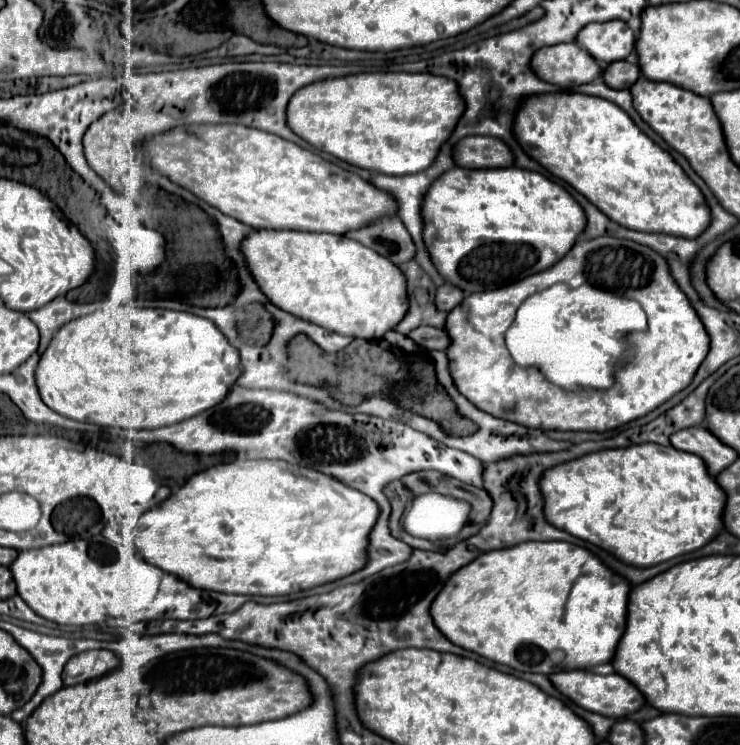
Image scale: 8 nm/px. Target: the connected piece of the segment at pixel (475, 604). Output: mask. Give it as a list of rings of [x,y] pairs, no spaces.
[[[524,542],[518,544],[514,548],[506,548],[506,550],[492,550],[482,554],[480,558],[476,558],[474,562],[470,562],[468,566],[460,568],[442,588],[442,592],[438,594],[438,598],[434,600],[430,614],[434,618],[434,624],[438,626],[438,630],[442,630],[442,634],[446,634],[446,638],[466,650],[472,650],[488,660],[506,664],[518,672],[538,672],[538,674],[556,674],[556,672],[570,672],[570,670],[592,670],[594,666],[612,662],[618,640],[622,638],[624,630],[626,630],[626,604],[628,604],[628,594],[630,594],[630,582],[616,574],[614,570],[610,570],[594,552],[590,552],[588,548],[576,546],[576,544],[568,544],[568,542]]]

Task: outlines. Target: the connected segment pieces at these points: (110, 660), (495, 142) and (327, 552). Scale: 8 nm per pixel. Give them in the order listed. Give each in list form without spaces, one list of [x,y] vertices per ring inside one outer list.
[[[88,650],[88,652],[76,654],[68,660],[64,668],[64,674],[62,674],[64,686],[74,686],[74,684],[88,682],[92,678],[100,678],[112,672],[114,668],[118,668],[118,664],[120,664],[120,658],[112,650]]]
[[[468,136],[454,146],[454,160],[462,168],[508,168],[514,154],[500,138]]]
[[[244,460],[244,462],[232,462],[232,464],[218,464],[204,472],[194,474],[176,494],[172,494],[166,502],[162,502],[158,508],[148,510],[140,518],[140,530],[136,534],[136,550],[142,554],[142,558],[164,572],[170,572],[178,576],[180,580],[186,580],[190,586],[198,586],[202,590],[214,590],[214,592],[226,592],[226,594],[260,594],[260,596],[286,596],[296,594],[302,590],[310,590],[320,584],[334,582],[338,578],[350,576],[362,566],[366,566],[366,546],[370,546],[368,534],[374,528],[374,522],[380,518],[380,506],[366,498],[366,494],[358,494],[358,490],[350,490],[344,482],[338,482],[338,478],[330,478],[328,474],[304,468],[304,466],[290,466],[282,460]]]

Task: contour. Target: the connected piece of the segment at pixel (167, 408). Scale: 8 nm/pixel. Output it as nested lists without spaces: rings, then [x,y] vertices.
[[[118,308],[62,326],[40,358],[36,384],[46,406],[66,418],[124,430],[150,430],[218,406],[240,374],[238,348],[208,318],[174,310]]]

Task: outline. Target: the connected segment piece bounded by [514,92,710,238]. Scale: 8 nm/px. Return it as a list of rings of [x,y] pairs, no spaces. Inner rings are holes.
[[[574,92],[532,96],[522,102],[522,108],[516,114],[514,136],[530,158],[582,192],[594,206],[598,206],[598,210],[620,226],[650,234],[678,234],[678,238],[698,238],[710,226],[710,208],[706,206],[700,188],[666,150],[642,134],[642,130],[638,130],[618,106],[604,98]]]

